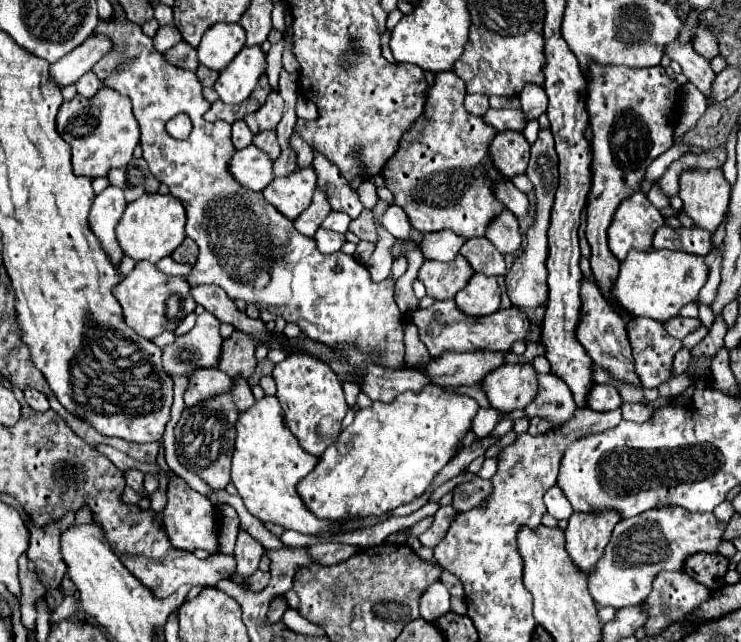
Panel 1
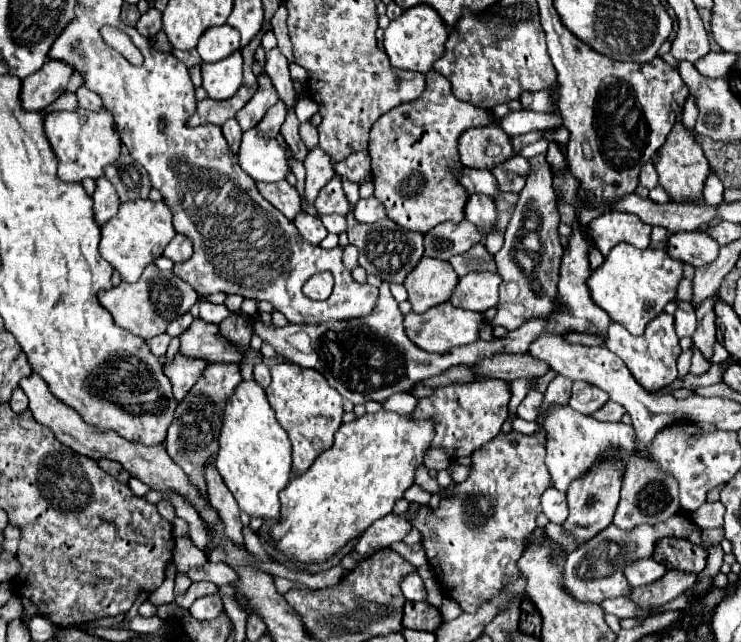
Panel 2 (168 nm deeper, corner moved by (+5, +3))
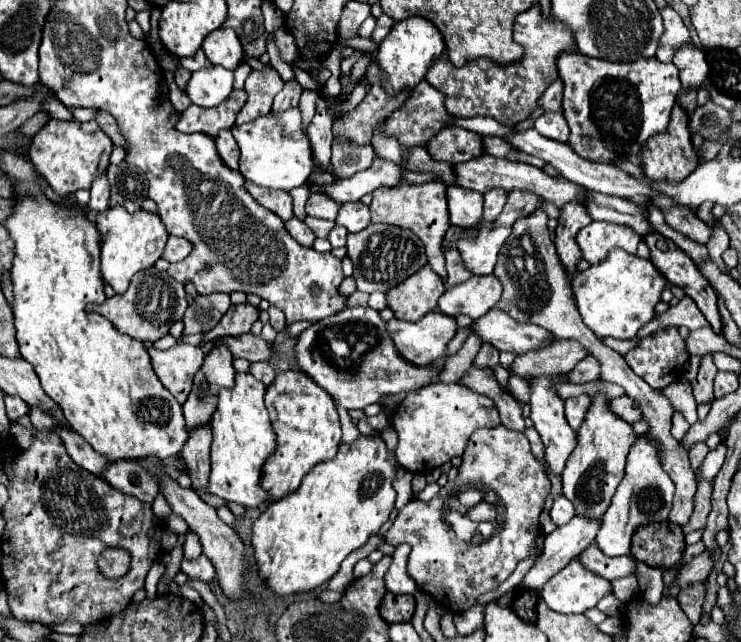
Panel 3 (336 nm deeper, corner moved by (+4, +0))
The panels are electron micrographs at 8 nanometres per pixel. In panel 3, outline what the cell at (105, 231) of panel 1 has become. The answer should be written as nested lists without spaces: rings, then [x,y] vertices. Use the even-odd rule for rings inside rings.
[[[101,174],[93,180],[93,186],[91,186],[91,200],[89,200],[89,208],[95,210],[95,212],[103,212],[107,206],[109,206],[109,182],[107,182],[107,176]]]

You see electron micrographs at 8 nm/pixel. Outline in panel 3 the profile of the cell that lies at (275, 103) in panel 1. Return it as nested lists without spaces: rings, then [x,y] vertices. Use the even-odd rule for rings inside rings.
[[[273,68],[253,70],[245,80],[247,102],[237,114],[237,124],[247,124],[271,110],[271,102],[275,94],[283,88],[283,80]]]

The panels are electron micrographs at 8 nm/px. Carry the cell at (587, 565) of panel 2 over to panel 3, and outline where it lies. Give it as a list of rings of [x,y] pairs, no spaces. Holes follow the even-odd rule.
[[[579,558],[551,576],[539,592],[545,604],[561,614],[583,614],[607,594],[611,594],[611,584],[593,572],[587,572],[579,564]]]

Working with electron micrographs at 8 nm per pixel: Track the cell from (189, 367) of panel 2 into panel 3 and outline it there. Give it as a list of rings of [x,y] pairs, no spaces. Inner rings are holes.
[[[179,342],[169,350],[157,350],[155,346],[149,344],[147,352],[151,356],[153,370],[161,384],[175,396],[179,404],[183,404],[189,396],[193,376],[205,360],[203,348]]]

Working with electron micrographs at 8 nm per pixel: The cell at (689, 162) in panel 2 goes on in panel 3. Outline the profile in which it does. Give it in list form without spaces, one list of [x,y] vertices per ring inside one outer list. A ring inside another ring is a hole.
[[[675,104],[667,130],[663,134],[651,136],[643,142],[645,150],[641,152],[641,160],[643,160],[643,172],[647,178],[667,180],[667,182],[675,184],[675,180],[683,180],[683,176],[687,176],[687,172],[691,172],[691,168],[697,166],[695,164],[697,154],[695,154],[693,144],[691,144],[691,132],[689,132],[687,122],[689,122],[687,112],[679,104]]]

